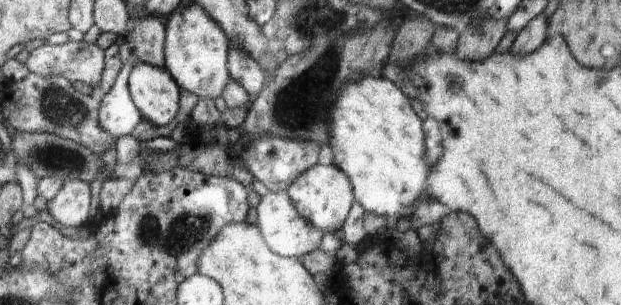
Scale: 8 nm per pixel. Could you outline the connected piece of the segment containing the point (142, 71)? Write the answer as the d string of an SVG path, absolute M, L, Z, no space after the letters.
M138 62L129 75L129 92L141 117L165 126L178 113L180 87L168 70Z

